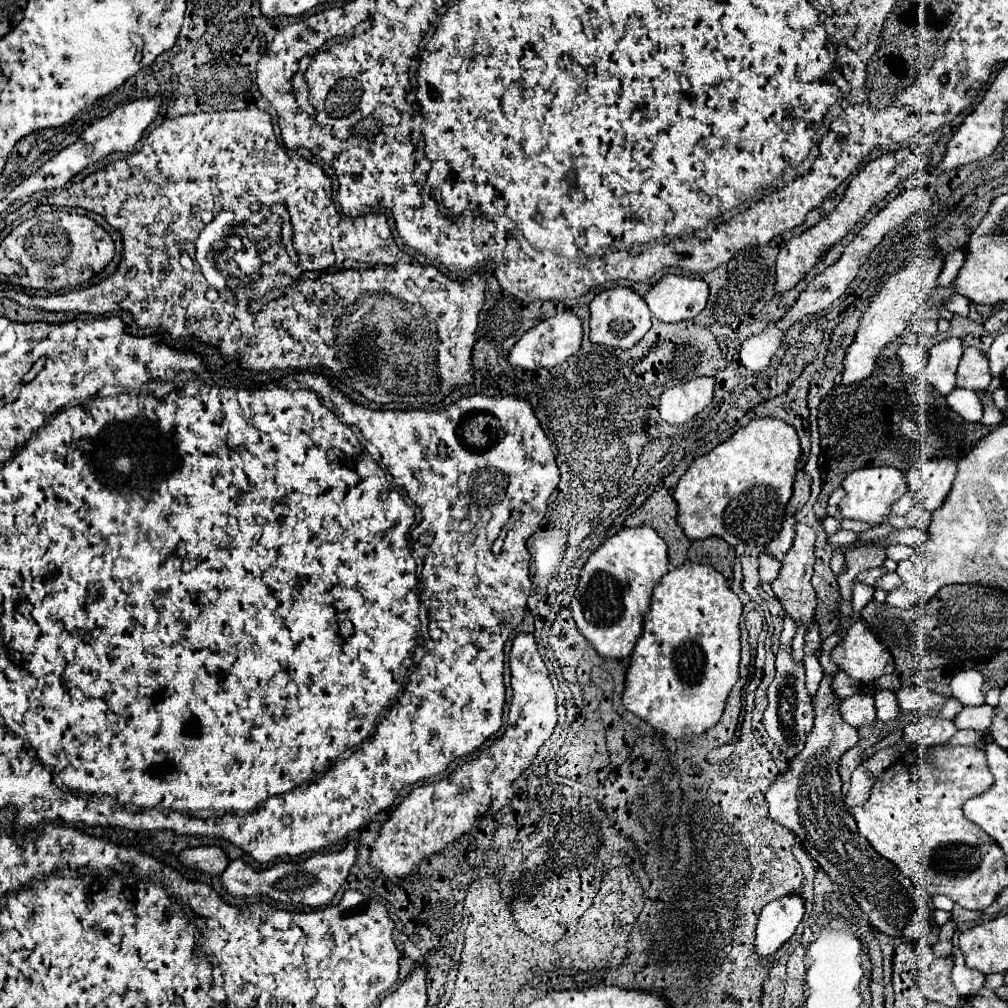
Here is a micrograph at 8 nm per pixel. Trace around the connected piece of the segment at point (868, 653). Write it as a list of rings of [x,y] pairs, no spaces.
[[[863,619],[849,627],[843,641],[831,651],[831,661],[859,687],[871,687],[881,675],[895,671],[889,649]]]

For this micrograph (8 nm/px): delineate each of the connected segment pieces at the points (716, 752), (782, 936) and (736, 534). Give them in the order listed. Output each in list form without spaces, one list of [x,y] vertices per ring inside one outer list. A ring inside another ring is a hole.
[[[733,741],[727,743],[727,745],[723,745],[723,747],[717,747],[717,749],[713,749],[713,751],[707,755],[707,761],[709,761],[709,763],[719,763],[719,761],[727,759],[727,757],[733,753],[733,749],[735,749],[735,743],[733,743]]]
[[[799,895],[775,899],[763,907],[755,937],[755,953],[761,961],[773,957],[779,947],[787,943],[787,939],[795,933],[803,913],[803,899]]]
[[[773,417],[749,421],[749,425],[739,429],[725,443],[717,445],[707,455],[697,457],[687,469],[687,473],[681,477],[679,485],[673,489],[673,497],[679,509],[677,523],[683,527],[689,539],[707,539],[715,535],[725,539],[731,547],[739,543],[757,547],[767,545],[781,531],[781,523],[785,519],[785,505],[793,495],[793,481],[799,457],[801,457],[801,445],[795,427]]]

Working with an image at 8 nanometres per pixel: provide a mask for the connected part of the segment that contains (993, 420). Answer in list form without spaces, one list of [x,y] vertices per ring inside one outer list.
[[[987,389],[983,391],[983,407],[985,407],[985,415],[981,419],[983,425],[999,425],[999,421],[1003,421],[1001,409],[995,405],[995,401]]]

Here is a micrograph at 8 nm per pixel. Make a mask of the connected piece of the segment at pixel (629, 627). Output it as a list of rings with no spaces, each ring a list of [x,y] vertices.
[[[649,527],[619,531],[587,559],[571,599],[571,613],[581,635],[591,641],[603,659],[621,661],[631,655],[641,637],[643,615],[649,611],[653,589],[667,571],[667,545]]]

